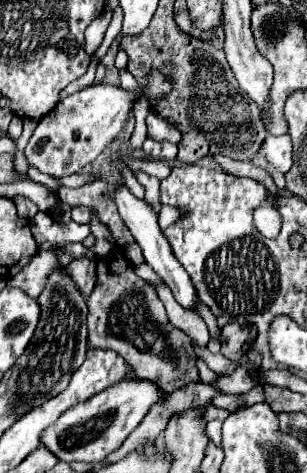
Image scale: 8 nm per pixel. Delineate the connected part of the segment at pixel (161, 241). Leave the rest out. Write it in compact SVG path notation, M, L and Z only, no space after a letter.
M126 187L118 189L116 195L114 195L114 201L116 201L116 207L118 207L118 213L122 217L122 221L126 223L126 227L132 231L136 243L142 247L142 253L144 253L144 259L146 263L154 269L154 273L170 287L170 291L174 293L174 299L184 307L184 309L192 309L196 311L198 307L198 297L196 297L196 289L188 277L188 273L182 269L182 265L176 261L176 257L172 255L172 249L168 245L168 241L164 239L160 227L158 227L158 215L152 211L152 207L142 201L142 199L136 199Z

